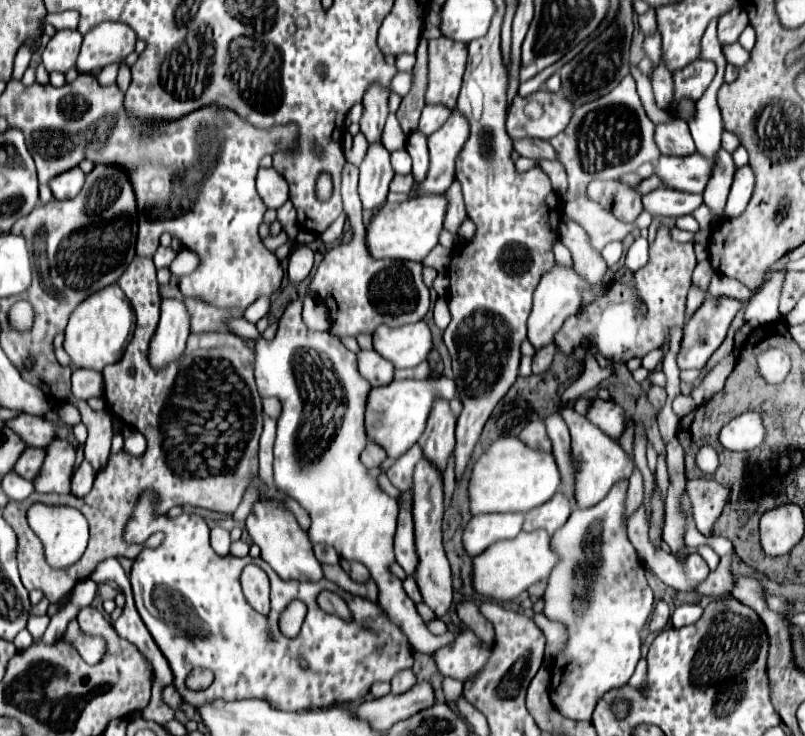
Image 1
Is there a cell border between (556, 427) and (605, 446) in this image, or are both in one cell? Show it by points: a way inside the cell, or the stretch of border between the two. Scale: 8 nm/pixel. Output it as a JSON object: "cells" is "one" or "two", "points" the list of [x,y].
{"cells":"two","points":[[559,412],[562,415],[564,422],[566,422],[566,424],[568,425],[568,430],[571,436],[571,459],[574,469],[574,504]]}

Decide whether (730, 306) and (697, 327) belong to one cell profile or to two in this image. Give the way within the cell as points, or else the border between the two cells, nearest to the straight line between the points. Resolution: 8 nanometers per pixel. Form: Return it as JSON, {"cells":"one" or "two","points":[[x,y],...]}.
{"cells":"one","points":[[713,320]]}

